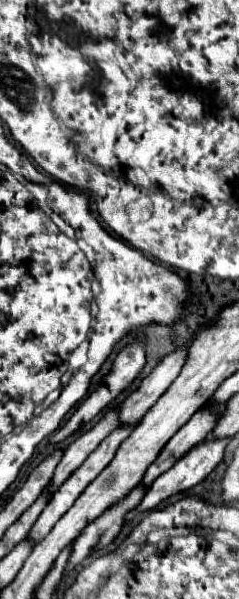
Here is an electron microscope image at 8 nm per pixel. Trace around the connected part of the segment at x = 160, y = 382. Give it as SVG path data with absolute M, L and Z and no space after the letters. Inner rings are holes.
M189 345L175 349L173 353L165 355L159 365L141 381L139 389L133 391L119 411L121 423L137 423L143 419L143 415L155 405L155 401L167 391L167 387L173 383L173 379L181 373L181 367L185 365Z

